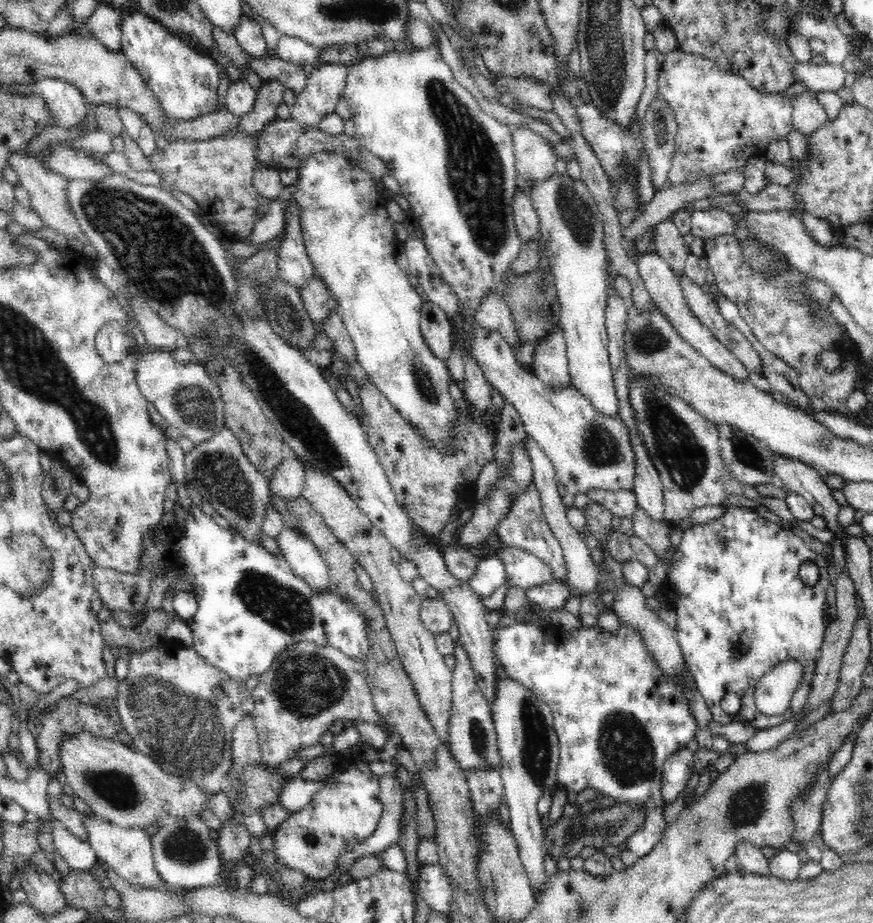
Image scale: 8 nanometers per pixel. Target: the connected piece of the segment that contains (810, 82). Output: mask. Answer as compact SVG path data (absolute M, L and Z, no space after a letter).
M801 64L792 70L796 82L804 82L808 90L818 92L836 92L838 88L844 86L846 70L843 66L832 64Z

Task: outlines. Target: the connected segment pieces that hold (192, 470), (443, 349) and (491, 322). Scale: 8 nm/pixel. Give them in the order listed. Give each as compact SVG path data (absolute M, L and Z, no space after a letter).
M224 425L211 439L194 445L190 452L186 452L185 470L185 479L188 479L186 489L189 492L198 492L202 501L210 503L246 541L262 546L262 520L272 500L268 481L247 458L230 428Z
M424 299L421 316L420 328L430 352L440 360L448 360L452 354L452 318L450 318L440 306Z
M490 292L481 302L480 309L474 317L479 326L502 333L508 345L514 350L526 344L526 342L519 342L519 332L512 322L510 309L502 297L495 296Z

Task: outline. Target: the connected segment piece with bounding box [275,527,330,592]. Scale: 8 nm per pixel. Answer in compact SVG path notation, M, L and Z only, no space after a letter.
M285 527L275 540L293 573L302 578L306 585L315 592L330 589L328 567L317 547L308 538L304 538L298 530L288 530Z

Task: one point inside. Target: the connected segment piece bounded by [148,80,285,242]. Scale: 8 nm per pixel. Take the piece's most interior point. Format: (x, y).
(217, 173)

